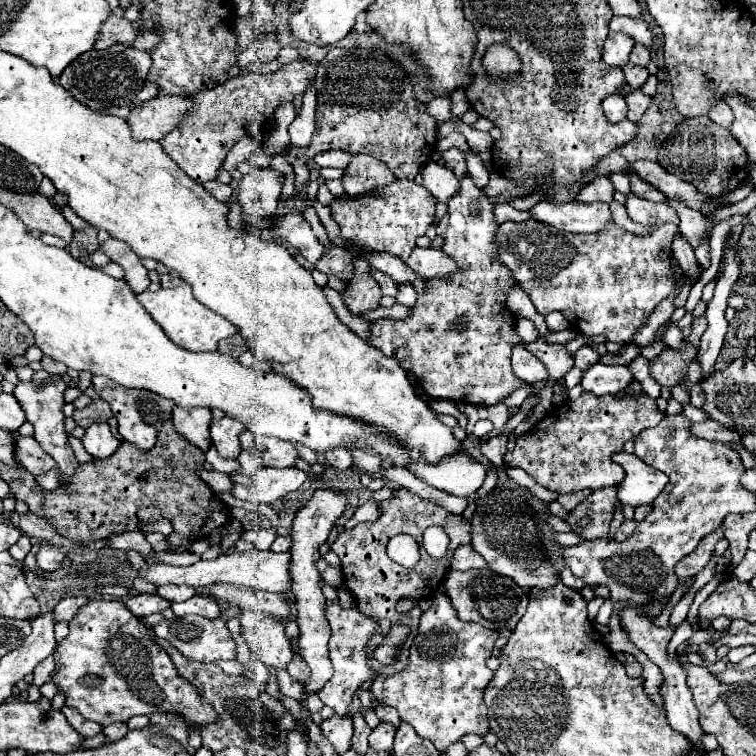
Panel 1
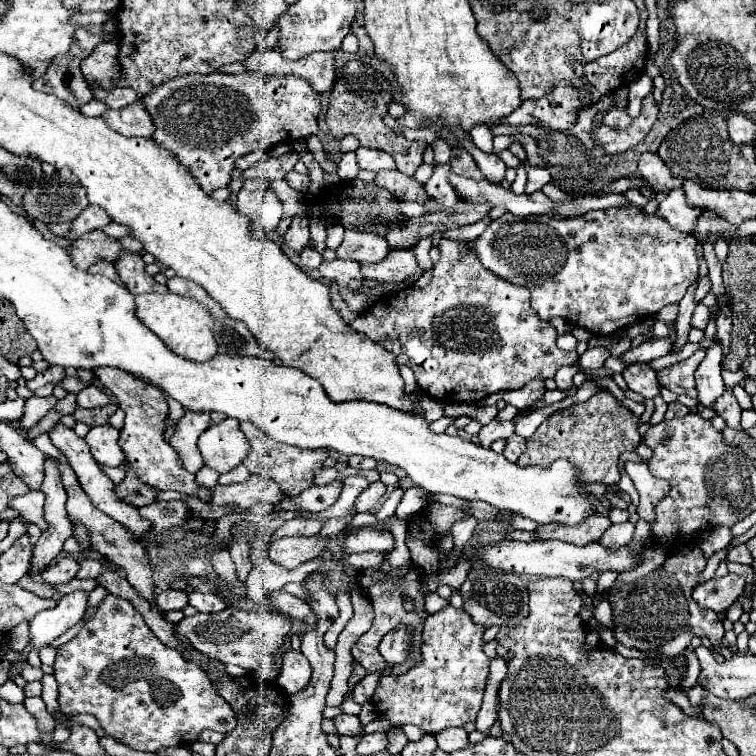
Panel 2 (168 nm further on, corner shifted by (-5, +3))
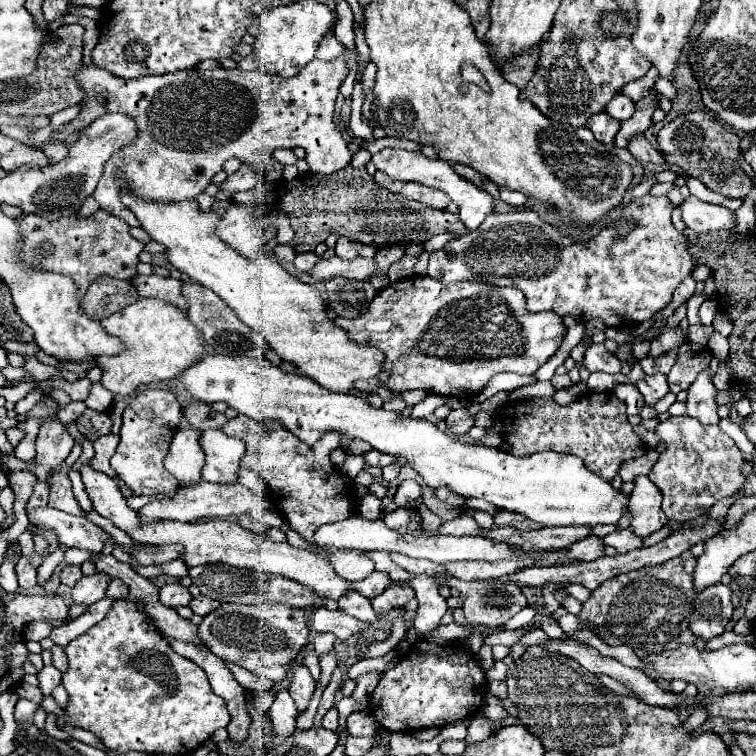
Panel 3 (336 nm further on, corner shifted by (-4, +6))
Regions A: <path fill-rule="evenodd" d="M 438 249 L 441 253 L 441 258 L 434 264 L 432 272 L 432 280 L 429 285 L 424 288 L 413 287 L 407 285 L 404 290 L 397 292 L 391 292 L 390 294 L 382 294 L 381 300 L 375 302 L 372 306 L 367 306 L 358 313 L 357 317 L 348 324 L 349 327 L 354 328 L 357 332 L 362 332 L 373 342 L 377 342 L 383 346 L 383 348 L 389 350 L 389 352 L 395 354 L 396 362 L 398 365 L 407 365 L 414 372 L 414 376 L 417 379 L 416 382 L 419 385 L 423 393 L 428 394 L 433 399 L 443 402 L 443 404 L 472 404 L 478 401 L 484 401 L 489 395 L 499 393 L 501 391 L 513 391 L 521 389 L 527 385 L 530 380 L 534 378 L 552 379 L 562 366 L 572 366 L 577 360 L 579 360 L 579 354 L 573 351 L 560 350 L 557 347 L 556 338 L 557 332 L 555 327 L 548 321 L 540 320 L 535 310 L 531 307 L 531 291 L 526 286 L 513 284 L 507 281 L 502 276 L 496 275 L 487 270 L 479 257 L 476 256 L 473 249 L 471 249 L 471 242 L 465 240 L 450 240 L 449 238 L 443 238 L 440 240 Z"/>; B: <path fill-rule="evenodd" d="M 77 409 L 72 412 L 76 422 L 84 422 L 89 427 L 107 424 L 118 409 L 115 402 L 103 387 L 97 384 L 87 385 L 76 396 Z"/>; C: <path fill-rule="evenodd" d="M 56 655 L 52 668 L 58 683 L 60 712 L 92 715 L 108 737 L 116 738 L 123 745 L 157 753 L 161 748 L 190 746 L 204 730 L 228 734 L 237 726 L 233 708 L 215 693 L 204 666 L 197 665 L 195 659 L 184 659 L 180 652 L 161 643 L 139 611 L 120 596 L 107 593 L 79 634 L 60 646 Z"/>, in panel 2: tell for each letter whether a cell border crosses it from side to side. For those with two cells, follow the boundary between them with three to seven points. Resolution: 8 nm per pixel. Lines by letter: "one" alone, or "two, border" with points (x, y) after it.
A: one
B: two, border (112, 399), (99, 407), (78, 408)
C: one

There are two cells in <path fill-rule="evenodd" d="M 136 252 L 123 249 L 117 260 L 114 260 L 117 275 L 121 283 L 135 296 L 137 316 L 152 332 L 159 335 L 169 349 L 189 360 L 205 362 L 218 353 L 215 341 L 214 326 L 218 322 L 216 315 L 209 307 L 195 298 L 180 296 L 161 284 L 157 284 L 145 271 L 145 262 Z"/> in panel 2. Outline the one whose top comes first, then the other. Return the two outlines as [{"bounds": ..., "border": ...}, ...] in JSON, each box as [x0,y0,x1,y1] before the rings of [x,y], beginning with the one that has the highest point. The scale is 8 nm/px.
[{"bounds":[114,249,168,297],"border":[[[123,249],[120,252],[118,259],[114,260],[114,265],[121,283],[135,297],[148,292],[167,293],[168,289],[165,285],[157,284],[155,279],[146,273],[145,262],[141,257],[141,255],[136,252],[130,252],[128,249]]]},{"bounds":[135,291,218,362],"border":[[[171,291],[161,294],[148,292],[135,297],[137,316],[152,332],[159,335],[169,349],[189,360],[205,362],[218,353],[214,326],[218,322],[209,307],[195,298],[180,296]]]}]

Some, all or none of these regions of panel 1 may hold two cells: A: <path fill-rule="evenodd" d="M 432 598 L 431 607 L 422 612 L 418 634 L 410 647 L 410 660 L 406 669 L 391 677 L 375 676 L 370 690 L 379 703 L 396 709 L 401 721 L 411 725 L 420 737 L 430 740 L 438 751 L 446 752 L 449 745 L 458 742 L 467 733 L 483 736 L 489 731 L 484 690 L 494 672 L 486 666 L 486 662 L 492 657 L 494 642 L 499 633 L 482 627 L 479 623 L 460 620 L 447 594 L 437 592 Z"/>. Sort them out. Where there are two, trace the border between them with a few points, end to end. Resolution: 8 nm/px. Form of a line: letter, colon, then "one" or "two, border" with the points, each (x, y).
A: one

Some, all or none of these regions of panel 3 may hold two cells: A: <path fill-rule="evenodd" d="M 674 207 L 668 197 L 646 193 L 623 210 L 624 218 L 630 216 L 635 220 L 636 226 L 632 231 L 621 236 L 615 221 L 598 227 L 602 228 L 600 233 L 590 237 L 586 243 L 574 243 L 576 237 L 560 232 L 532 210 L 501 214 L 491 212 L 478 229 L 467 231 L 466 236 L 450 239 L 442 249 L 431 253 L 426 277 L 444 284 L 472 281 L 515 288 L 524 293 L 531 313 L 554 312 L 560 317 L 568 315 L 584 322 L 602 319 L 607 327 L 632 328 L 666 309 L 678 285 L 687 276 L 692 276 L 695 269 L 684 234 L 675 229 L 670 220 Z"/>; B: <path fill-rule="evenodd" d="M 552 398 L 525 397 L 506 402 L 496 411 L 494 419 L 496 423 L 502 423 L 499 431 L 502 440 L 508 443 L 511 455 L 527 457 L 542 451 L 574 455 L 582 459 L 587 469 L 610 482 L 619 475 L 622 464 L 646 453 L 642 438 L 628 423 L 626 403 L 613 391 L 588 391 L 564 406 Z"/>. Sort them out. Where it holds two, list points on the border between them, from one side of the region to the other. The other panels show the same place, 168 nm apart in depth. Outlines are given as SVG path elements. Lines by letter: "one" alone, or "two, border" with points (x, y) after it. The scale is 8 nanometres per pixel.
A: one
B: one

